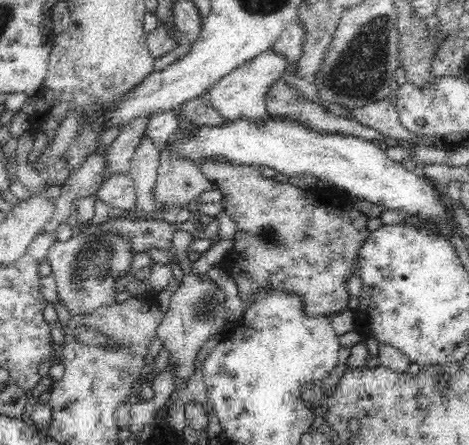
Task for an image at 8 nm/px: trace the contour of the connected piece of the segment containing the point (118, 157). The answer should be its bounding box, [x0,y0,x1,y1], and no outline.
[104,116,151,177]

